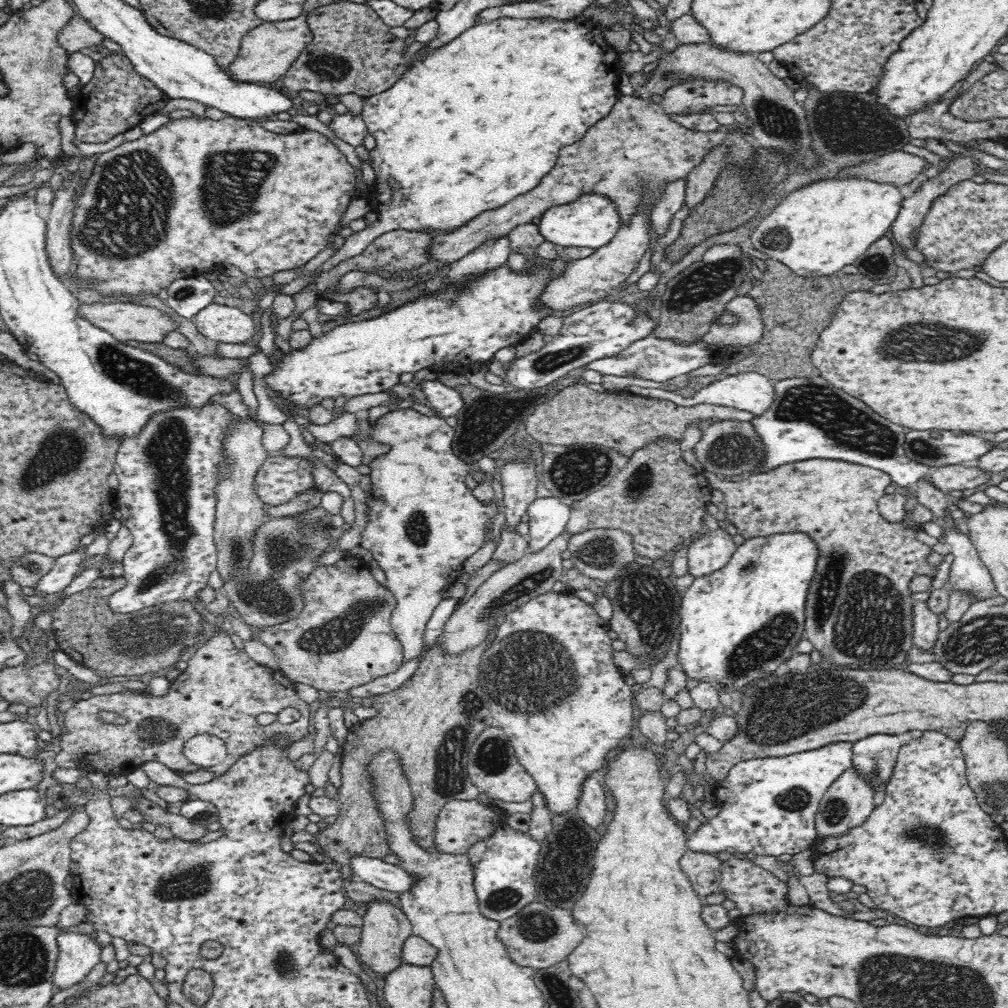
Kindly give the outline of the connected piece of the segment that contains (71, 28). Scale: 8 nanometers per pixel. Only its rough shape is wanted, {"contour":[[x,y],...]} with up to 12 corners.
{"contour":[[81,15],[60,29],[68,54],[101,44],[104,36]]}

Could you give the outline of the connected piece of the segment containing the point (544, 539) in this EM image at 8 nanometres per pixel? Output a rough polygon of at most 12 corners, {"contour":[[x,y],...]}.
{"contour":[[555,496],[528,506],[527,552],[564,532],[569,506]]}

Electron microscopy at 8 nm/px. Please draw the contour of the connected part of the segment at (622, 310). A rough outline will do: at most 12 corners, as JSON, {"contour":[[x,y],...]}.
{"contour":[[627,303],[588,304],[506,369],[509,388],[542,388],[623,352],[656,320]]}

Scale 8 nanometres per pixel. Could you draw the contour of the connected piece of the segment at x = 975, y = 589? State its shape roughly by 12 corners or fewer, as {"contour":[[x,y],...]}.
{"contour":[[942,528],[953,556],[946,586],[993,598],[990,569],[966,532]]}

